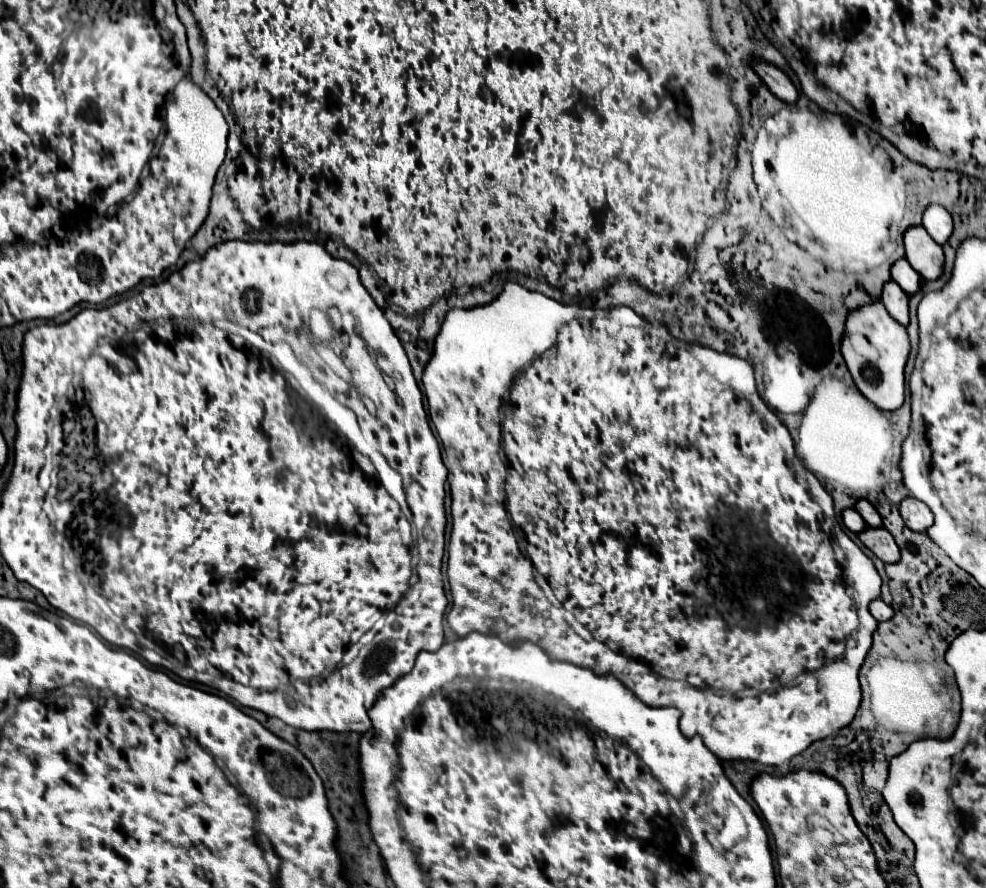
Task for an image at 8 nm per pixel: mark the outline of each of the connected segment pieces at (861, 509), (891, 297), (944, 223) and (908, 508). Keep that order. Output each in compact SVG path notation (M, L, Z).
M865 499L857 501L855 511L863 517L863 521L865 521L869 527L881 527L881 517L879 517L877 509L875 509L869 501L865 501Z
M887 281L885 283L881 301L883 301L885 309L889 311L889 315L897 323L901 323L901 325L909 323L909 297L907 297L907 293L895 281Z
M929 205L929 207L925 209L925 213L923 213L923 223L921 223L921 225L927 229L927 233L929 233L939 245L943 245L943 243L949 239L951 231L953 231L951 215L949 215L949 211L947 211L945 207L941 207L941 205Z
M915 497L903 499L901 505L899 505L899 513L901 513L905 525L907 525L911 531L925 531L927 527L933 525L933 515L931 515L931 511L927 509L925 503L921 503L921 501L915 499Z

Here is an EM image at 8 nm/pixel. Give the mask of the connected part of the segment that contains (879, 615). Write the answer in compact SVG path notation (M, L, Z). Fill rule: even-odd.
M875 599L875 601L869 605L869 613L871 613L877 621L887 621L887 619L893 617L893 609L891 609L887 603L883 603L881 599Z

